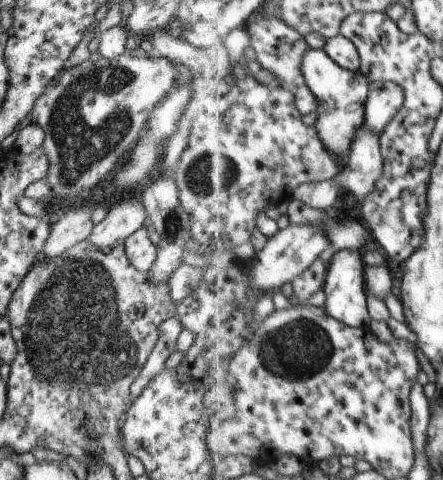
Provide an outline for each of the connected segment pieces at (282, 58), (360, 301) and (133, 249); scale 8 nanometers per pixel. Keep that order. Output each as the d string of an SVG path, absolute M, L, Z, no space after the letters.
M256 12L247 22L244 30L251 35L252 58L259 62L262 68L267 68L276 74L284 88L296 91L305 82L302 64L310 50L305 36L294 27L288 26L282 18L268 16L264 12Z
M344 249L335 254L335 258L329 265L329 273L326 286L323 288L327 295L325 306L330 316L352 327L366 327L372 324L370 302L368 302L368 282L366 282L366 260L360 250Z
M146 226L139 228L124 239L124 250L130 258L130 264L140 271L147 272L156 260L158 248L152 244Z

